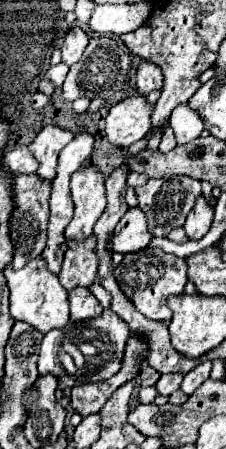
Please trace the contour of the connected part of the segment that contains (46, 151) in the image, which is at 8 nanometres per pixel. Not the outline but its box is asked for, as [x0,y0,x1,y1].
[30,125,74,181]

